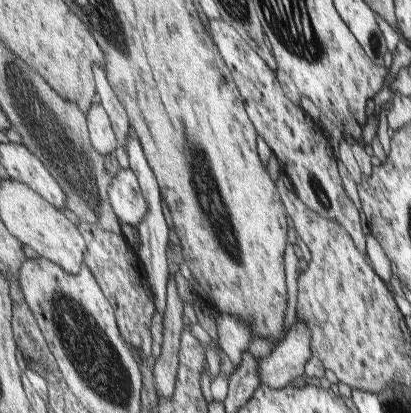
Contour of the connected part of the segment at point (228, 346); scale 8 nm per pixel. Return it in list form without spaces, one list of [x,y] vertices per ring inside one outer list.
[[[220,313],[214,318],[216,325],[216,346],[226,355],[233,367],[239,365],[247,343],[253,339],[251,326],[242,326],[238,319]]]

